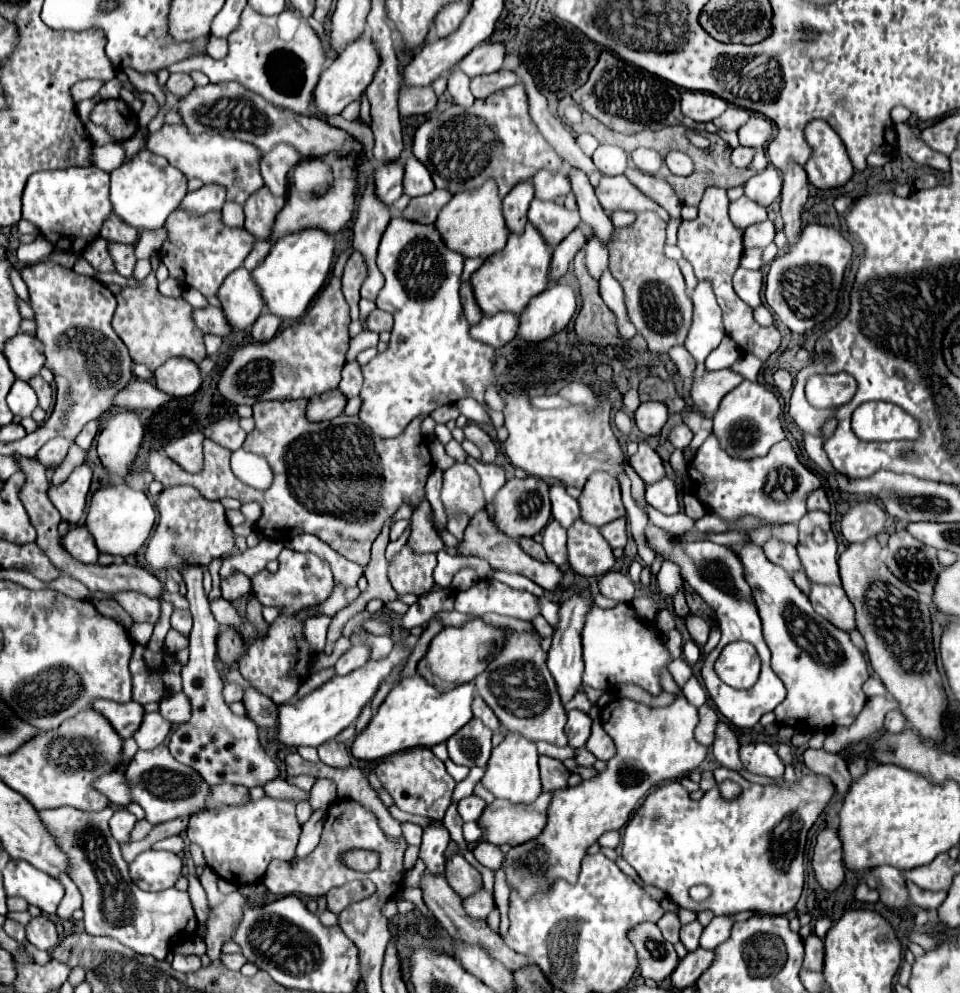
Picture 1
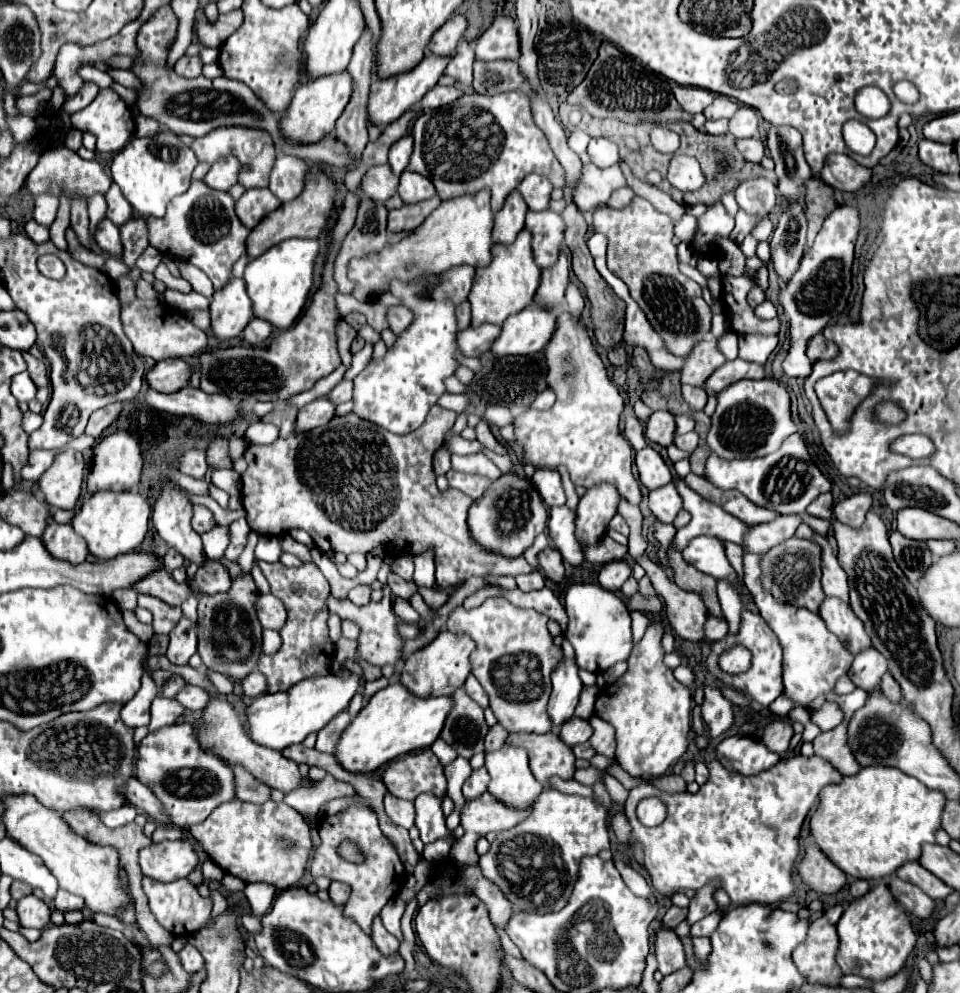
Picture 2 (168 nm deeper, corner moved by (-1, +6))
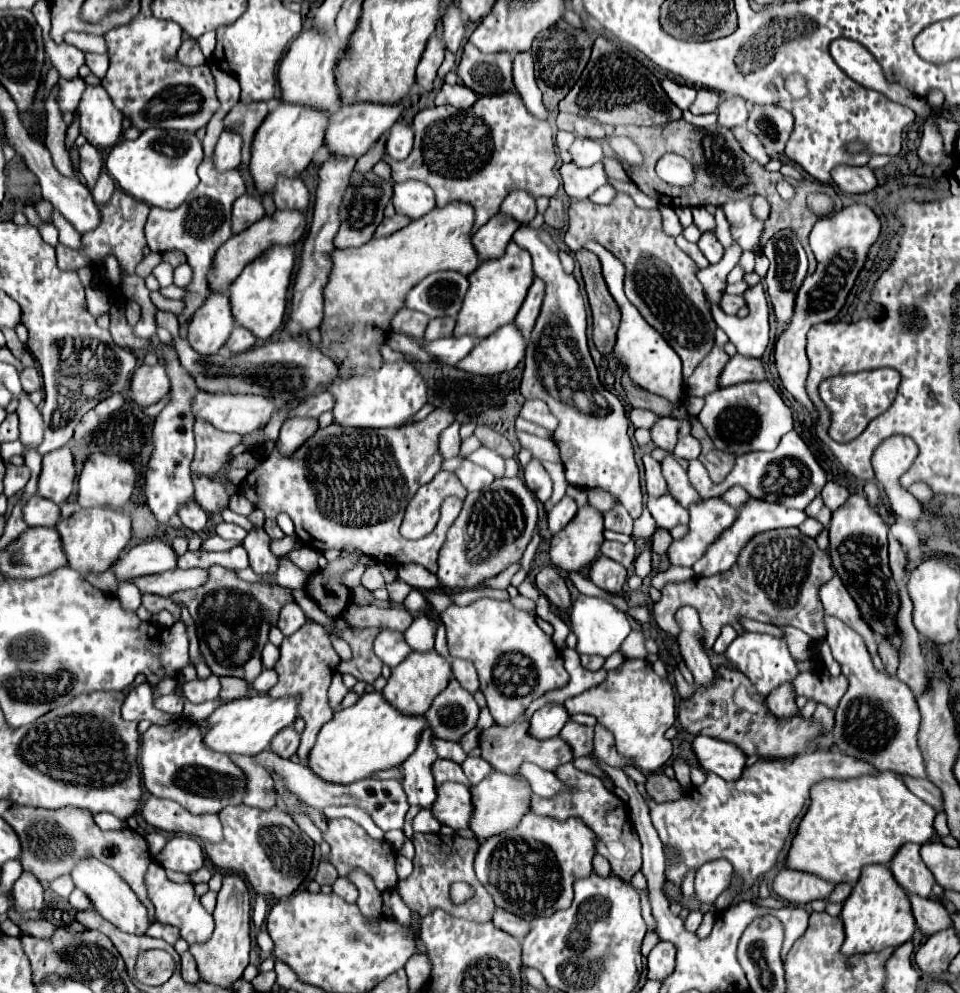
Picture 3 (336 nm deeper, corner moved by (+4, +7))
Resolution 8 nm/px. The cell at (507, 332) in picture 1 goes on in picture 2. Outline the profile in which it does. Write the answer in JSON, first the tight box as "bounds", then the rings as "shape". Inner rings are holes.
{"bounds":[458,324,502,356],"shape":[[[496,324],[468,326],[466,330],[458,332],[458,346],[464,356],[480,356],[486,350],[490,350],[490,346],[494,344],[500,332],[502,328]]]}

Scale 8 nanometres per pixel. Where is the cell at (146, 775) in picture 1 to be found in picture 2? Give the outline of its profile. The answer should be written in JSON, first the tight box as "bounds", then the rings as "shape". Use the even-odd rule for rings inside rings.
{"bounds":[136,724,234,830],"shape":[[[184,724],[164,726],[150,732],[136,746],[136,778],[148,786],[154,796],[162,802],[168,822],[182,826],[184,830],[208,818],[208,814],[222,802],[234,798],[234,774],[232,770],[214,754],[204,752],[204,748],[194,738],[194,728]]]}

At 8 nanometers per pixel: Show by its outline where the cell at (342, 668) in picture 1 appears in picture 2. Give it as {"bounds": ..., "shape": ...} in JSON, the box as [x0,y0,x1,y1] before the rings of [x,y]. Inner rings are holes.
{"bounds":[328,554,402,666],"shape":[[[387,554],[377,575],[378,581],[383,585],[383,598],[380,602],[370,602],[366,606],[356,606],[350,600],[336,600],[332,596],[328,598],[328,610],[330,612],[336,612],[344,620],[352,620],[360,626],[356,654],[358,654],[358,658],[362,658],[362,660],[366,660],[368,664],[374,664],[374,666],[384,666],[384,664],[394,666],[400,658],[400,648],[402,648],[402,638],[396,634],[398,618],[392,612],[392,593],[387,583],[387,577],[392,572],[391,564],[393,560],[394,556]]]}

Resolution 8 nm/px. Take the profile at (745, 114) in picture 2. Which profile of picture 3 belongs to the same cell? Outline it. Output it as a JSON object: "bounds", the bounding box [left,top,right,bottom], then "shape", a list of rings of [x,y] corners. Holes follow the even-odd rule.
{"bounds":[717,97,749,129],"shape":[[[723,97],[717,115],[719,115],[719,123],[731,129],[737,125],[745,125],[749,117],[749,109],[741,97]]]}

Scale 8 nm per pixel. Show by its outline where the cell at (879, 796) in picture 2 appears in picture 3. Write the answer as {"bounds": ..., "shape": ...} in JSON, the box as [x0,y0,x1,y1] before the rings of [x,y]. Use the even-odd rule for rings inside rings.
{"bounds":[785,771,935,883],"shape":[[[883,771],[877,777],[857,777],[847,781],[825,779],[811,787],[811,809],[799,823],[797,835],[793,837],[791,849],[785,859],[787,869],[801,869],[803,873],[813,873],[825,877],[825,881],[837,883],[855,883],[861,875],[861,869],[871,863],[889,863],[897,849],[903,843],[927,843],[935,837],[933,829],[935,809],[913,795],[905,783],[891,771]]]}

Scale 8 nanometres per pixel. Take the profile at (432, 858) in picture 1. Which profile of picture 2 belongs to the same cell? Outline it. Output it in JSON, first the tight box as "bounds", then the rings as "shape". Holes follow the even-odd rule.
{"bounds":[416,794,448,844],"shape":[[[420,794],[416,798],[416,828],[420,830],[420,840],[424,844],[436,842],[438,838],[448,836],[448,828],[446,828],[446,818],[444,812],[440,808],[440,798],[432,796],[432,794]]]}

